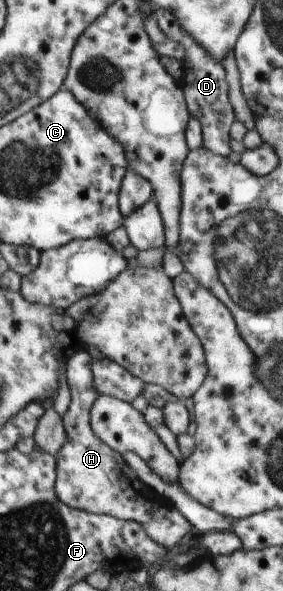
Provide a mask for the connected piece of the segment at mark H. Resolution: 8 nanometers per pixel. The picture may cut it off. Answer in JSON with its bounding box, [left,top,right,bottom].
[56,350,197,550]

